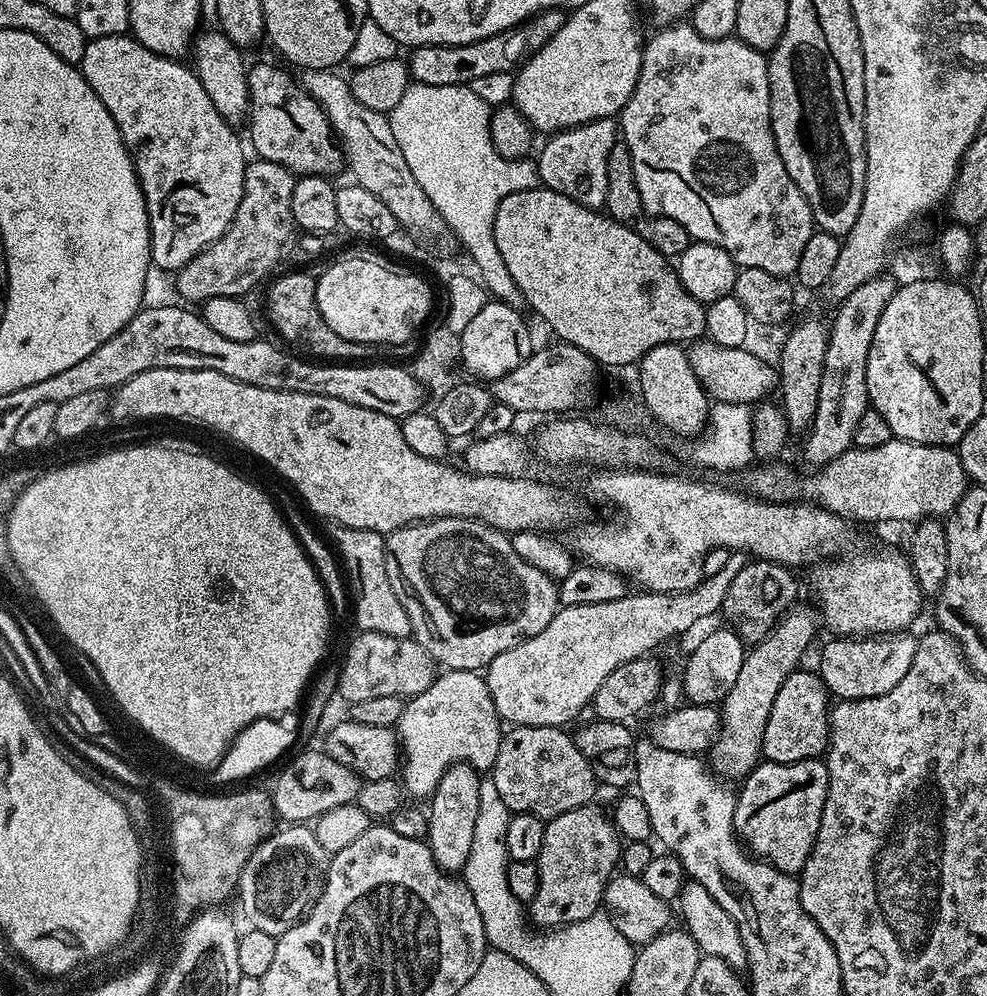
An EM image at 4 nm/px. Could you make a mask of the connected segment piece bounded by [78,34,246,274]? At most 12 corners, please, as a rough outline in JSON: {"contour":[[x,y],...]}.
{"contour":[[135,36],[78,66],[130,154],[152,264],[206,250],[244,148],[191,67]]}

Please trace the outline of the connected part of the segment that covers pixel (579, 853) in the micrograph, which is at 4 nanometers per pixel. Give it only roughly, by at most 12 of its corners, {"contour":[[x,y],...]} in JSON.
{"contour":[[586,803],[544,825],[526,904],[537,929],[601,911],[620,863],[611,815]]}

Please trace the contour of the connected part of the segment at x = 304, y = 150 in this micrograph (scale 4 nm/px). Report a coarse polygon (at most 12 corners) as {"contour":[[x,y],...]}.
{"contour":[[272,64],[248,69],[257,157],[335,177],[343,151],[320,101]]}

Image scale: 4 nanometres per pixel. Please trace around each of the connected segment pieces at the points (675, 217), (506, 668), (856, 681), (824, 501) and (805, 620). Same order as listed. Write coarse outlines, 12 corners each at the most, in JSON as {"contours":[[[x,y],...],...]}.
{"contours":[[[647,37],[618,114],[650,216],[795,277],[814,231],[768,56]],[[689,592],[563,606],[486,669],[512,726],[568,726],[618,666],[724,607]],[[917,637],[832,638],[818,675],[833,697],[894,690]],[[893,438],[809,476],[743,469],[769,504],[845,522],[944,518],[970,487],[959,451]],[[789,608],[745,651],[722,701],[710,767],[743,778],[761,759],[782,682],[817,613]]]}

